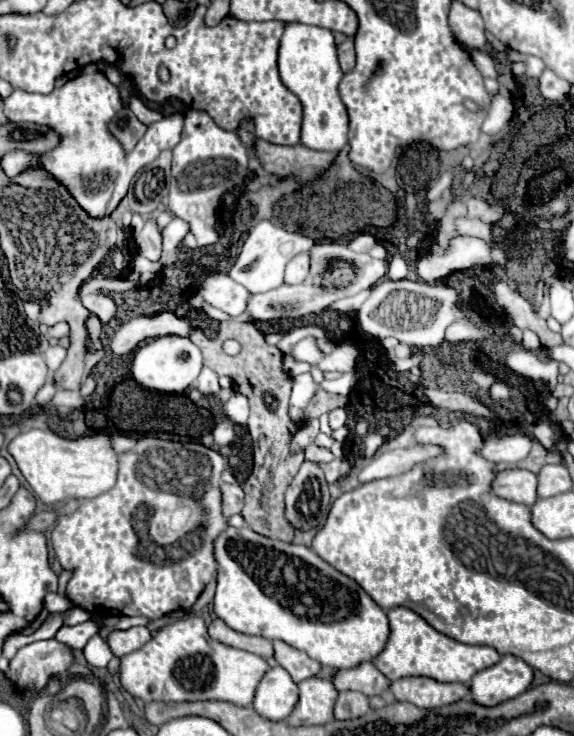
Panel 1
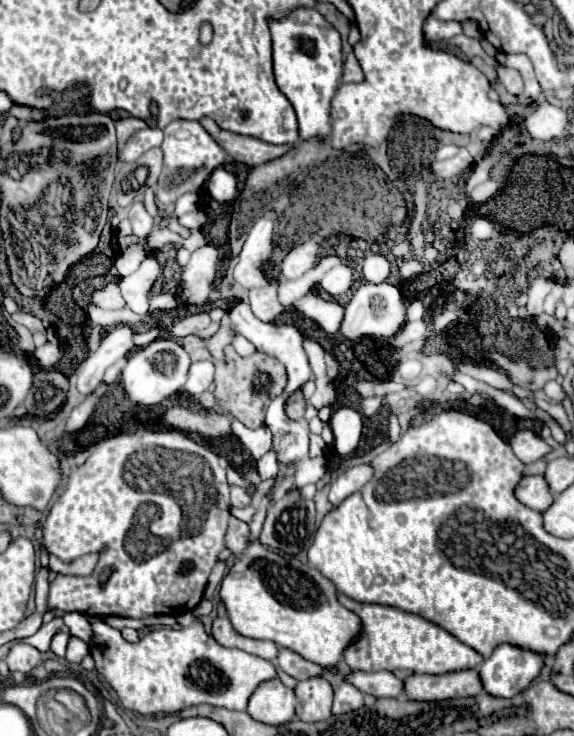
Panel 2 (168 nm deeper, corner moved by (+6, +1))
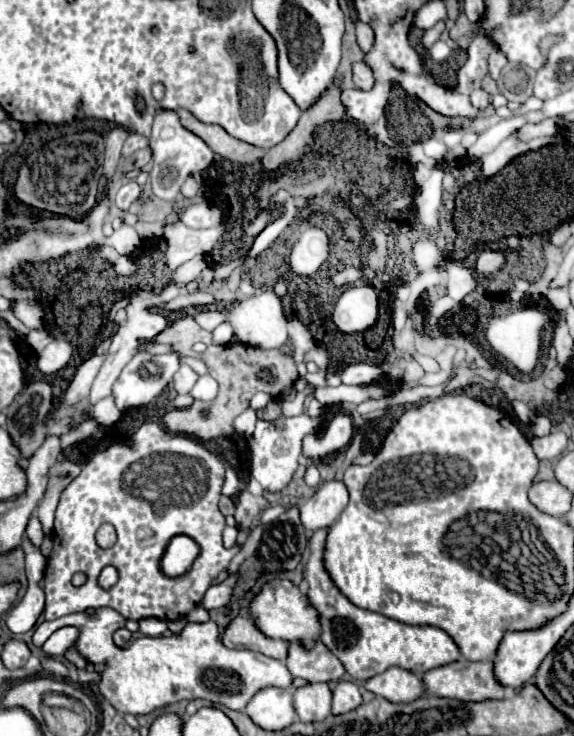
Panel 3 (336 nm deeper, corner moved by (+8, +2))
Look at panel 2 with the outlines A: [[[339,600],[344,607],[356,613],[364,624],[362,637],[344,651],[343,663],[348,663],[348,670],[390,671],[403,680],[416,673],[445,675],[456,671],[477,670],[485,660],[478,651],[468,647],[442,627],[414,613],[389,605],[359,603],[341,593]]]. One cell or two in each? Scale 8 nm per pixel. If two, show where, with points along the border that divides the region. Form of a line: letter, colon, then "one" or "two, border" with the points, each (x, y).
A: one

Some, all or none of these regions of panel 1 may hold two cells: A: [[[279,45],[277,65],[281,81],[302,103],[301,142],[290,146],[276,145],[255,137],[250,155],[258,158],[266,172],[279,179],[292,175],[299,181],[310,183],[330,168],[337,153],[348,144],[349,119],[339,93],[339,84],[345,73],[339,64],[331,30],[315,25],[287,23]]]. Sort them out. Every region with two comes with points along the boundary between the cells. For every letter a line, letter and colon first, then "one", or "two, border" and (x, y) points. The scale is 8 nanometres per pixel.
A: two, border (300, 143), (312, 149), (334, 151), (336, 153)

